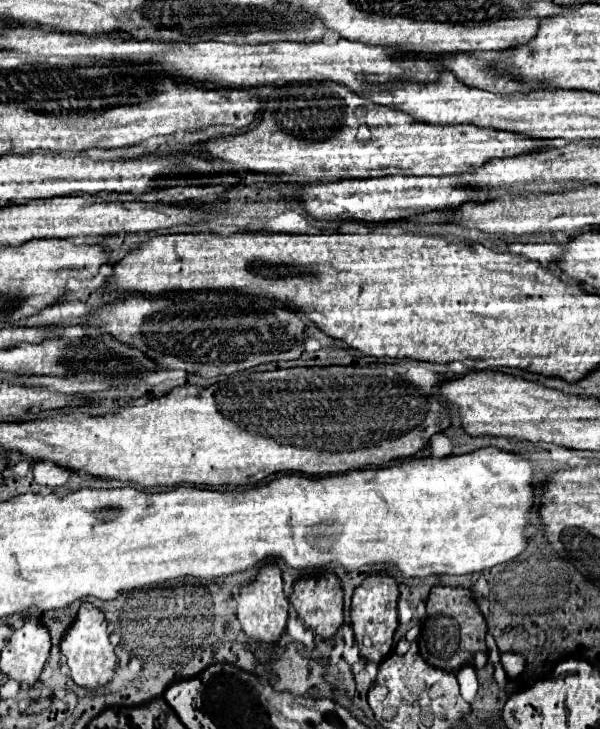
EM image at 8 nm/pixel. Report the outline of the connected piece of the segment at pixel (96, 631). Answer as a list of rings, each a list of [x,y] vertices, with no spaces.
[[[82,603],[80,609],[78,609],[78,617],[74,619],[74,623],[70,625],[68,633],[64,635],[64,639],[60,643],[60,649],[68,659],[72,681],[76,685],[84,687],[84,689],[104,687],[114,677],[114,671],[116,671],[118,663],[116,663],[114,647],[108,641],[108,629],[106,627],[108,627],[108,623],[104,619],[104,613],[90,603]]]

